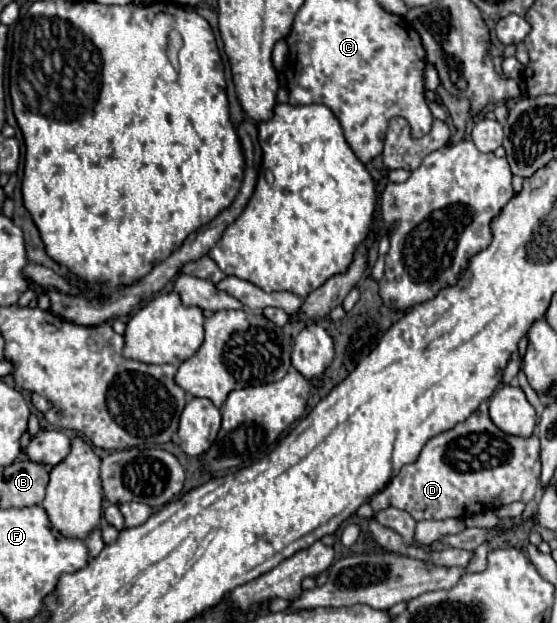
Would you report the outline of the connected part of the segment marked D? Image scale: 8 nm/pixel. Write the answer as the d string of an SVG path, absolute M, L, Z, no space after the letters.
M482 402L478 410L466 418L462 424L456 424L452 430L446 430L426 442L416 462L406 464L388 486L370 498L374 512L380 512L388 506L406 510L414 520L444 520L444 518L464 518L468 514L478 514L484 510L500 508L510 502L530 502L538 490L540 476L540 442L532 434L528 438L510 436L502 432L488 416L488 404Z

